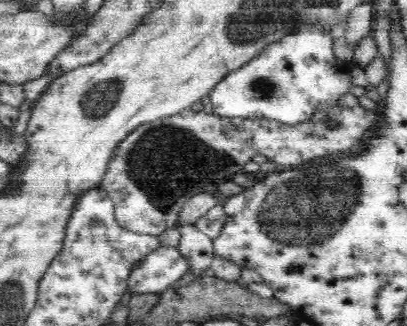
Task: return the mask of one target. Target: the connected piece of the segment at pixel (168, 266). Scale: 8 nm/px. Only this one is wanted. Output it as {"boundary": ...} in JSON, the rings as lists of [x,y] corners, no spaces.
{"boundary":[[[161,246],[130,271],[126,290],[131,295],[161,294],[189,271],[189,264],[178,247]]]}

